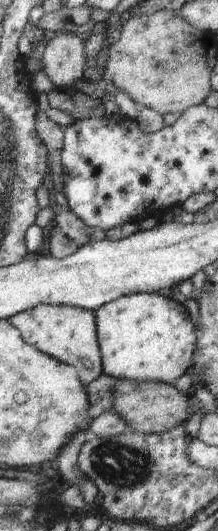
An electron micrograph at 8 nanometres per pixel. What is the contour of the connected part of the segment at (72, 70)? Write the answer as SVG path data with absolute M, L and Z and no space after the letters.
M67 32L57 33L45 46L42 76L49 76L57 89L72 89L77 80L83 79L90 63L83 48L83 37Z

